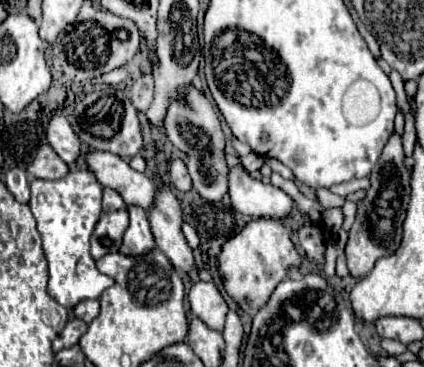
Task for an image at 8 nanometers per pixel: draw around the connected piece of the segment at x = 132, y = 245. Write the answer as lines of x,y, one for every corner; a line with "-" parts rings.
127,205
127,213
129,213
129,227
123,233
123,245
119,251
125,255
147,253
147,249
155,247
155,239
149,229
147,213
137,205

